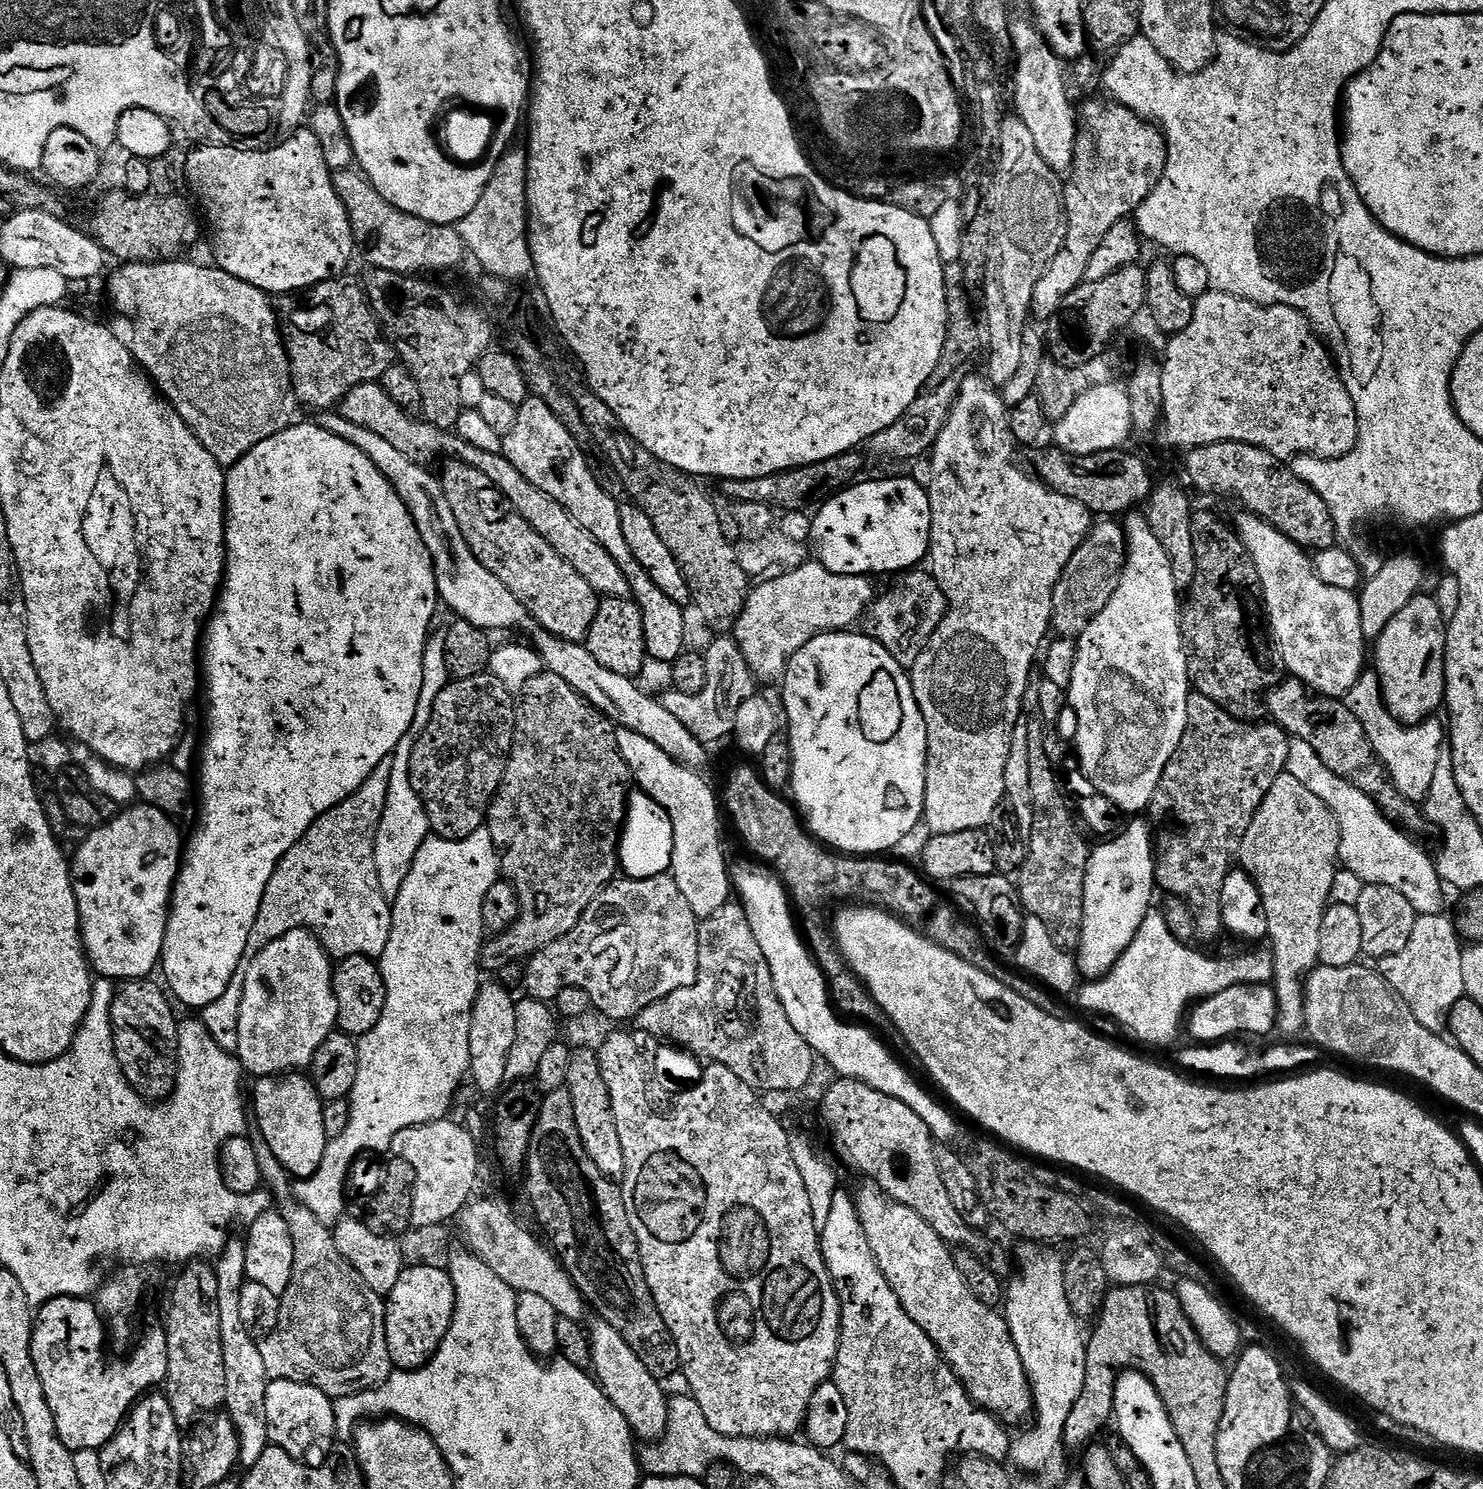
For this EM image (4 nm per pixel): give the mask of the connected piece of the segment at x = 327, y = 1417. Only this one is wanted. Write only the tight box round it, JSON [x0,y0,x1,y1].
[264,1379,336,1457]

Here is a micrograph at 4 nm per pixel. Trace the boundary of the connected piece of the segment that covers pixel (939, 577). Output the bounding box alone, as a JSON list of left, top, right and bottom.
[910,375,1094,836]

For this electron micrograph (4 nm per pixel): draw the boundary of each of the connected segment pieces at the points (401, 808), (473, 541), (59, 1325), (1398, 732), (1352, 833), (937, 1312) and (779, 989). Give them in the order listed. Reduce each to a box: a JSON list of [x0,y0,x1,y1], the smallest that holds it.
[[374,778,429,902],[438,460,601,641],[32,1296,168,1452],[1350,682,1446,802],[1285,739,1446,916],[855,1183,1034,1425],[730,863,960,1146]]

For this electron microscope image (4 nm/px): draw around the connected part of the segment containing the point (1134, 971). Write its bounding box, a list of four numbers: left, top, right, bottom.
[1078,910,1274,1048]

